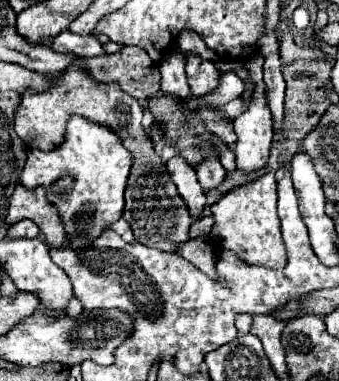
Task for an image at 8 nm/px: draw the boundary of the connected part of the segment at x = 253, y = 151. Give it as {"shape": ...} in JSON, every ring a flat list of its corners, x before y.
{"shape":[[255,53,246,59,244,65,249,71,251,79,255,82,255,90,253,90,253,96,251,96,251,102,249,102,247,110,233,120,233,128,235,128,235,134,237,134,237,148,235,148,237,168,241,168,245,172,251,172,251,170,267,164,269,146,271,146,271,140,273,140,273,118,271,118,271,112,269,112,269,104,267,104,267,90,265,90,263,81,263,64,264,59,259,53]]}

